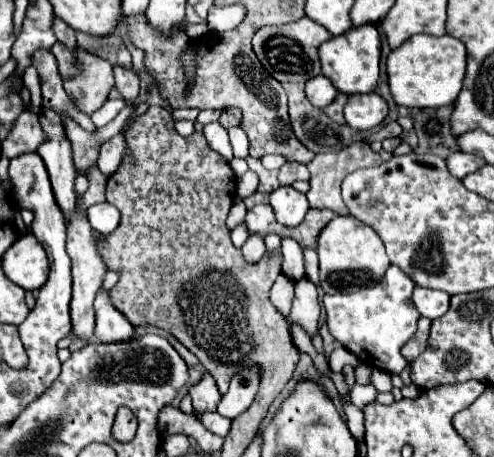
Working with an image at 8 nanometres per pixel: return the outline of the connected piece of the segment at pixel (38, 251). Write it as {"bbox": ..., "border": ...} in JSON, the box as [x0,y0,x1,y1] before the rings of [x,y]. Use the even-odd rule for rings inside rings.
{"bbox":[3,236,49,290],"border":[[[19,236],[3,256],[5,276],[23,290],[39,290],[49,276],[49,262],[35,236]]]}

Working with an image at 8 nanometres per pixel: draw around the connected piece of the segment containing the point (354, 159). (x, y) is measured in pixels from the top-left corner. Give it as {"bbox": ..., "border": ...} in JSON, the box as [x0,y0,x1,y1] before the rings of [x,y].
{"bbox":[306,142,381,215],"border":[[[355,142],[347,148],[343,148],[341,152],[333,152],[333,154],[317,154],[309,164],[310,172],[310,189],[306,193],[310,208],[329,208],[338,215],[347,215],[348,210],[341,196],[341,182],[347,174],[355,172],[357,168],[365,168],[365,166],[379,166],[381,164],[381,156],[377,152],[371,150],[371,146],[367,142]]]}

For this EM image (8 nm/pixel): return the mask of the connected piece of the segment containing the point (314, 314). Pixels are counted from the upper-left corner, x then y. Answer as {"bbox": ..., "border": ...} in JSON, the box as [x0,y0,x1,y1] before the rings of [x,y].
{"bbox":[289,278,319,338],"border":[[[301,278],[295,286],[295,298],[289,322],[299,324],[313,338],[317,336],[317,320],[319,320],[319,302],[315,284],[309,282],[307,278]]]}

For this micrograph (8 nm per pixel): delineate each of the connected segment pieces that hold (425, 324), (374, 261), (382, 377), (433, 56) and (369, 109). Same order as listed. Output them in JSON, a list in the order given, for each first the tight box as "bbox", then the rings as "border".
[{"bbox":[401,318,431,362],"border":[[[421,318],[419,320],[419,328],[417,328],[417,334],[403,346],[401,354],[405,356],[407,362],[413,362],[427,346],[427,336],[429,336],[429,326],[431,326],[431,320],[427,318]]]},{"bbox":[317,216,389,294],"border":[[[335,216],[317,240],[319,278],[325,294],[355,292],[355,288],[373,286],[389,268],[385,246],[373,228],[361,224],[353,216]]]},{"bbox":[370,368,393,392],"border":[[[374,368],[371,374],[371,382],[370,382],[376,390],[380,392],[389,392],[392,390],[393,385],[391,381],[391,374],[389,372],[385,372],[385,370],[381,370],[379,368]]]},{"bbox":[387,34,465,108],"border":[[[417,34],[405,40],[387,56],[387,76],[391,96],[397,106],[407,108],[441,108],[453,104],[461,92],[465,76],[465,46],[453,36]]]},{"bbox":[345,94,387,130],"border":[[[353,94],[345,104],[345,120],[355,130],[371,130],[379,126],[387,116],[387,102],[371,94]]]}]

